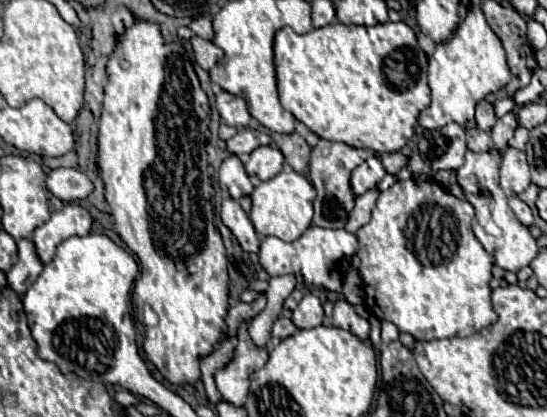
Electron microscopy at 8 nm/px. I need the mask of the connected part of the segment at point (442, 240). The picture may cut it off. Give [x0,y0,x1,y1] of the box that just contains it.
[355,179,497,341]

